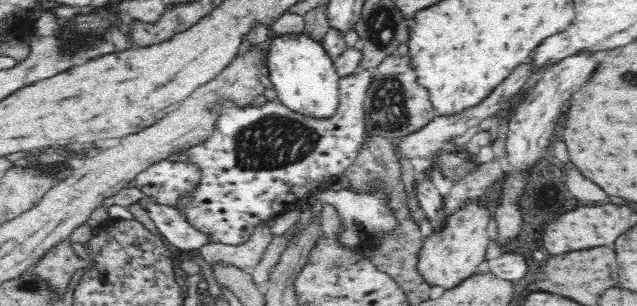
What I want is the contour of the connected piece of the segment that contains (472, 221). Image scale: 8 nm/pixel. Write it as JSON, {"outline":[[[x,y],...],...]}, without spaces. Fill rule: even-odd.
{"outline":[[[478,197],[471,203],[462,203],[456,211],[446,213],[441,226],[427,232],[426,242],[419,253],[418,270],[426,282],[447,290],[474,275],[484,261],[488,242],[493,236],[492,225],[492,213],[486,210]]]}

